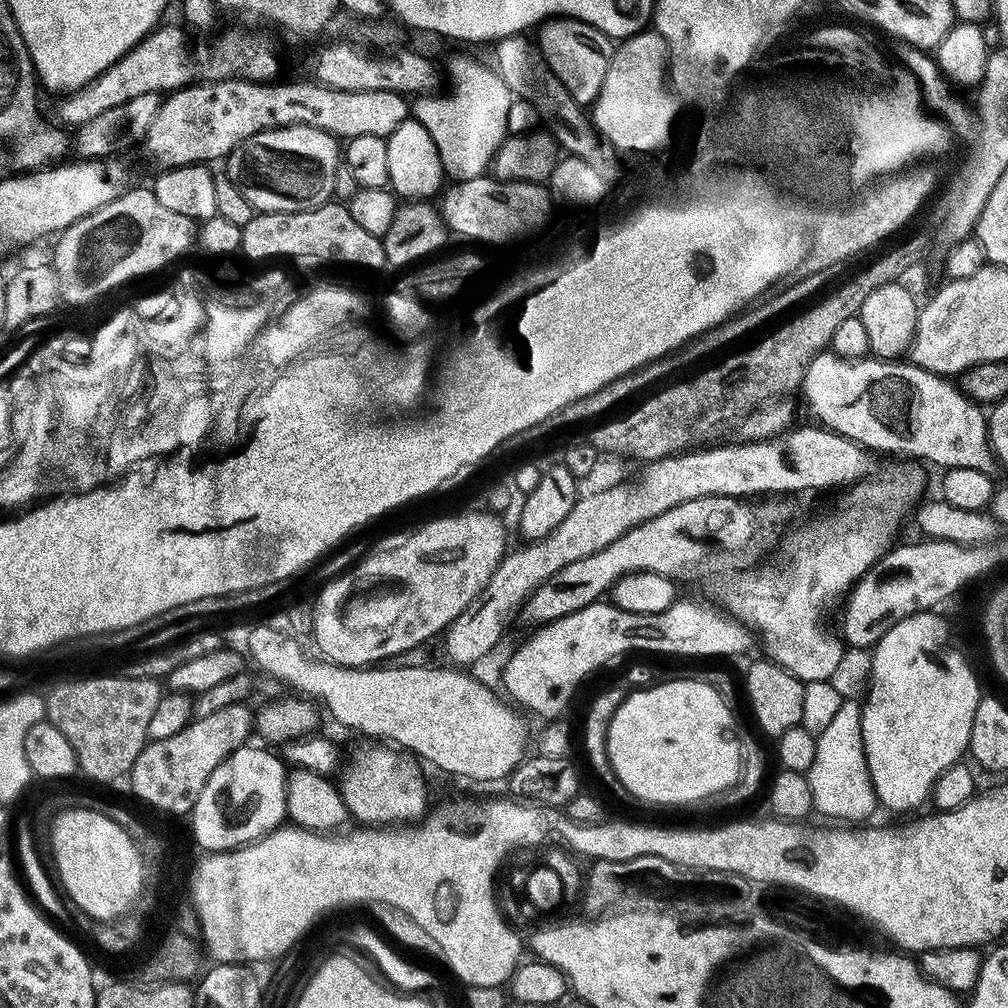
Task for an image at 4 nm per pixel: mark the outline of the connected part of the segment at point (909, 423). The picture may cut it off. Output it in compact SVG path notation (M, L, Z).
M832 354L818 355L808 364L808 371L804 373L804 400L824 428L848 436L869 451L880 450L888 454L928 460L942 466L944 470L962 467L991 473L993 466L996 466L996 459L988 439L985 411L975 401L969 400L955 383L947 384L949 381L943 375L928 372L911 362L900 363L904 362L876 358L850 361Z

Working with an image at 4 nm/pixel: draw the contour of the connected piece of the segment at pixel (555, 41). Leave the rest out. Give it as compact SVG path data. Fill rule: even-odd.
M549 18L539 25L539 32L538 51L558 82L562 82L562 86L566 86L566 90L582 106L595 104L602 84L606 82L608 62L614 51L613 41L586 22L567 18Z

